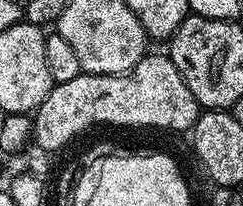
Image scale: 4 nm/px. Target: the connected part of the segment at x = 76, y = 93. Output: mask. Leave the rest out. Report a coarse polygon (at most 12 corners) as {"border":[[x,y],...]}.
{"border":[[165,53],[54,85],[32,140],[89,126],[193,131],[200,107]]}

